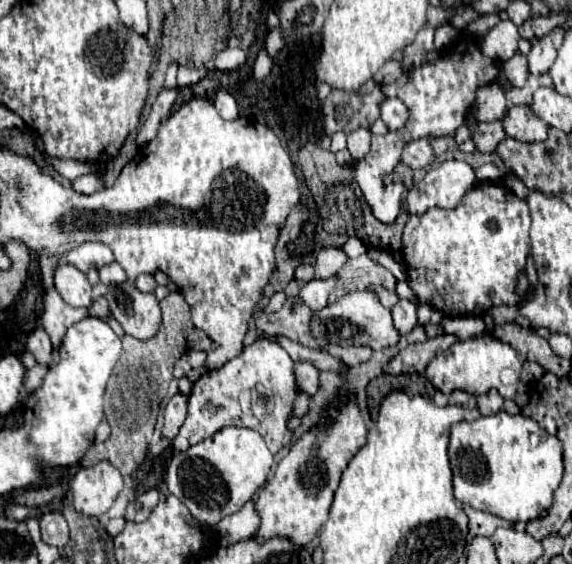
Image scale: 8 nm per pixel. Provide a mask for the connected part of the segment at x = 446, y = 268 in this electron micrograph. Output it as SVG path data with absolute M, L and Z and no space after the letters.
M492 182L476 184L452 210L430 208L420 216L410 216L402 234L402 258L404 266L410 266L406 274L416 304L430 304L440 312L444 310L446 316L474 316L474 310L476 316L484 316L486 310L498 304L516 306L520 302L520 296L516 294L516 282L518 274L526 266L528 252L530 212L526 202L516 198L512 190Z

